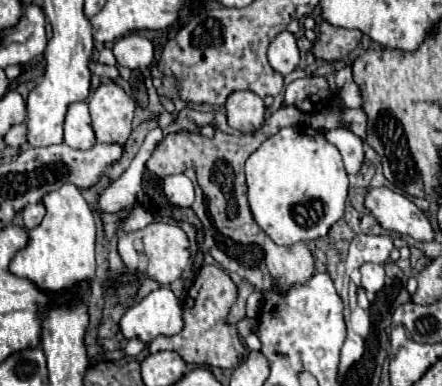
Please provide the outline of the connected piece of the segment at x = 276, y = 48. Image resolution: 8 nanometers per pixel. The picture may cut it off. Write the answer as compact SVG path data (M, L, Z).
M282 31L272 39L268 47L268 61L282 75L288 75L298 67L300 49L296 37L290 31Z

